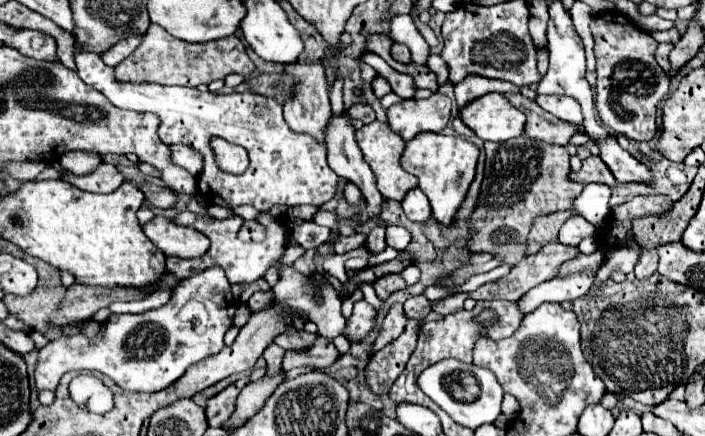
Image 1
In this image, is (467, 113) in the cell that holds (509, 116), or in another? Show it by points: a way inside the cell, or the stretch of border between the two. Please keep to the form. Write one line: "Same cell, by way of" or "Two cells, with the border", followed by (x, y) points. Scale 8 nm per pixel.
Same cell, by way of (467, 117)

